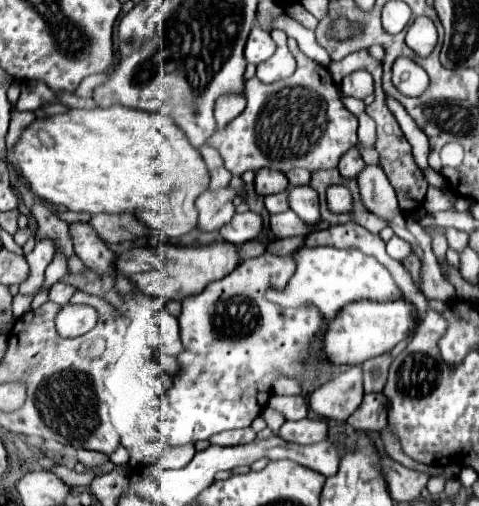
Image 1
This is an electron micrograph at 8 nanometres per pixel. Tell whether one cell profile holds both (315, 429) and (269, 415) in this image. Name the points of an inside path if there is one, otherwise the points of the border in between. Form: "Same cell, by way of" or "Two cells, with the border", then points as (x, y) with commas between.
Two cells, with the border (277, 434), (279, 428), (282, 428), (282, 425), (287, 420)

